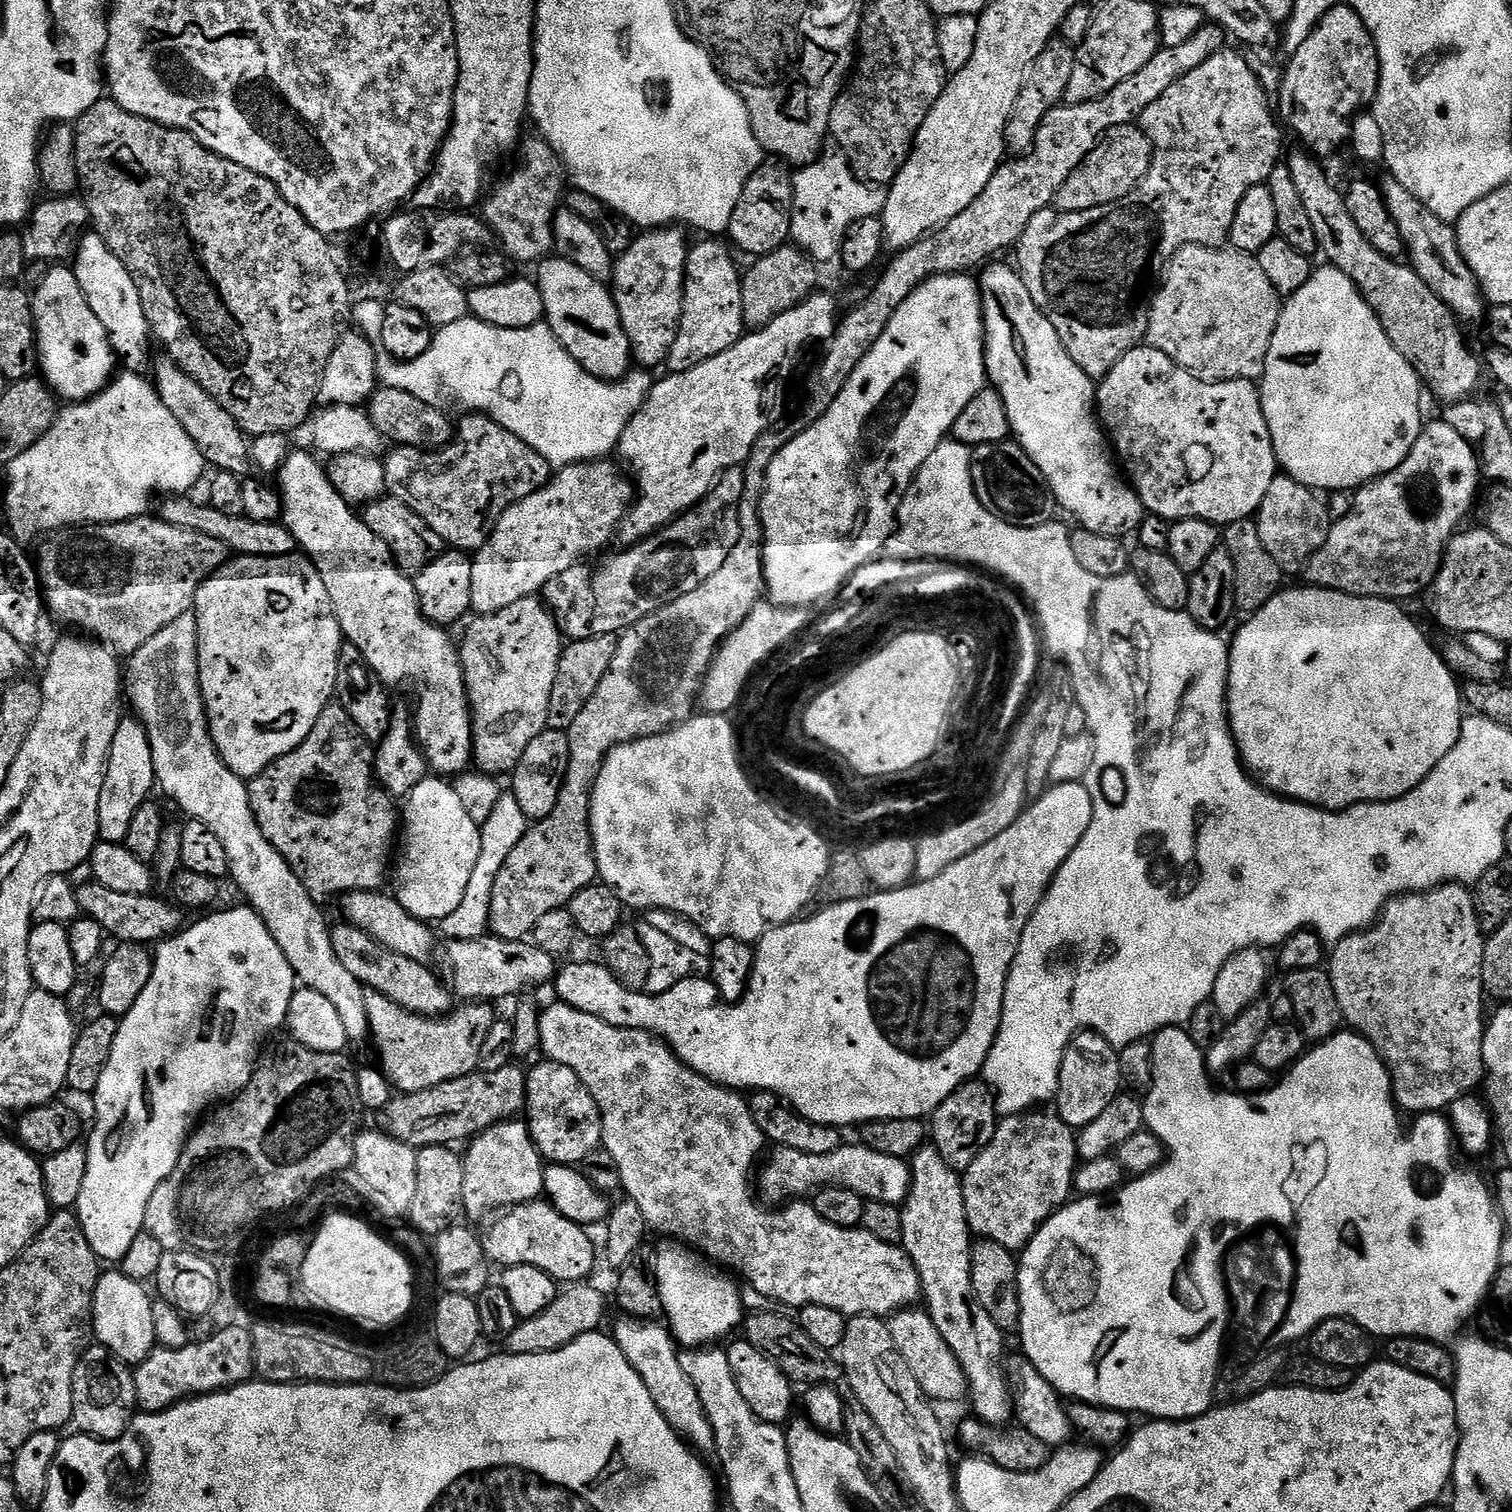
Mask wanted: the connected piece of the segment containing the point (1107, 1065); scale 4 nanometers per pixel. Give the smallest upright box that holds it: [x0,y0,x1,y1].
[1054,1032,1121,1130]

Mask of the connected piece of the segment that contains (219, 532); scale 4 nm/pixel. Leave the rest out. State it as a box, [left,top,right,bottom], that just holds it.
[158,494,298,558]

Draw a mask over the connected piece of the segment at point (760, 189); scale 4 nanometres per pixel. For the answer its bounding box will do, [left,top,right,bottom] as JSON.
[726,158,794,258]

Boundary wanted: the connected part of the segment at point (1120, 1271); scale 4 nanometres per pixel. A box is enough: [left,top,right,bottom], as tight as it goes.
[1016,1027,1506,1420]

